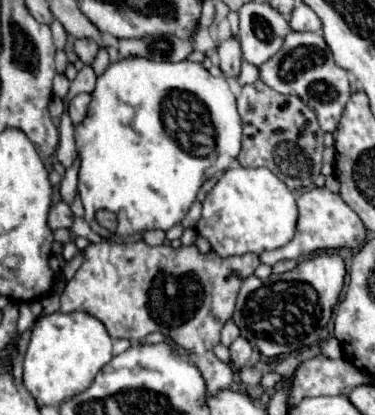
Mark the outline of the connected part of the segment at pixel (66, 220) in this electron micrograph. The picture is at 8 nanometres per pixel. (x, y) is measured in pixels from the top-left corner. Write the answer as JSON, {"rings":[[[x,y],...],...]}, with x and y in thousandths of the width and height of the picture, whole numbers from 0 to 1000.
{"rings":[[[155,487],[133,501],[128,511],[128,545],[139,554],[155,554],[155,549],[187,549],[192,545],[192,530],[197,530],[197,516],[187,511],[187,496],[176,487]]]}

